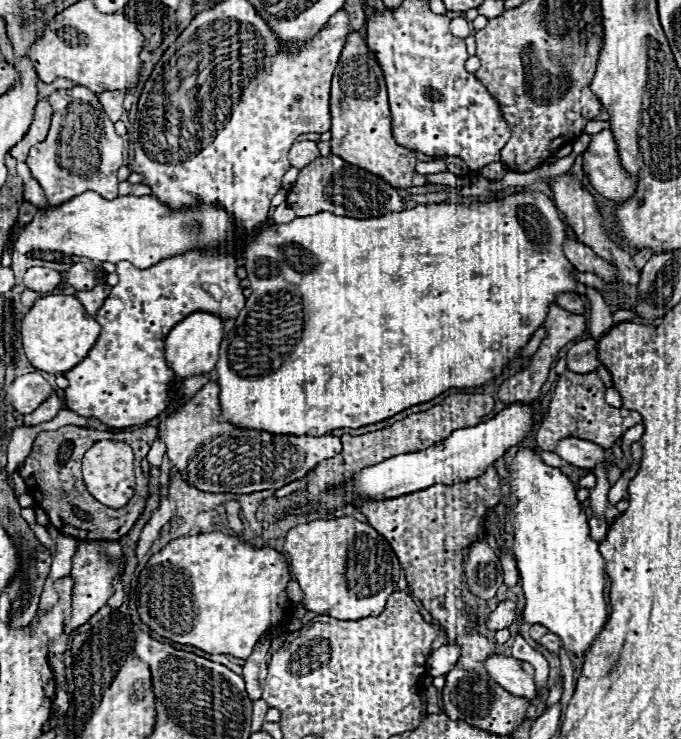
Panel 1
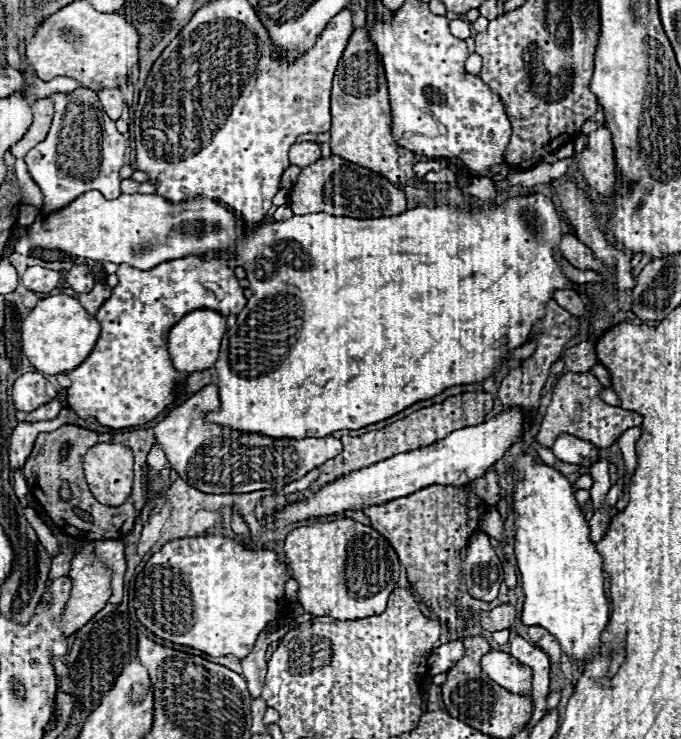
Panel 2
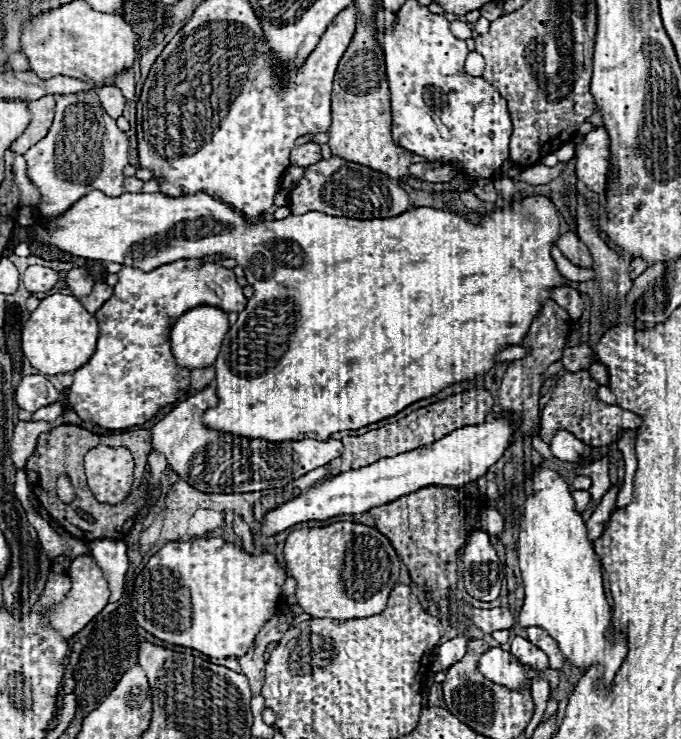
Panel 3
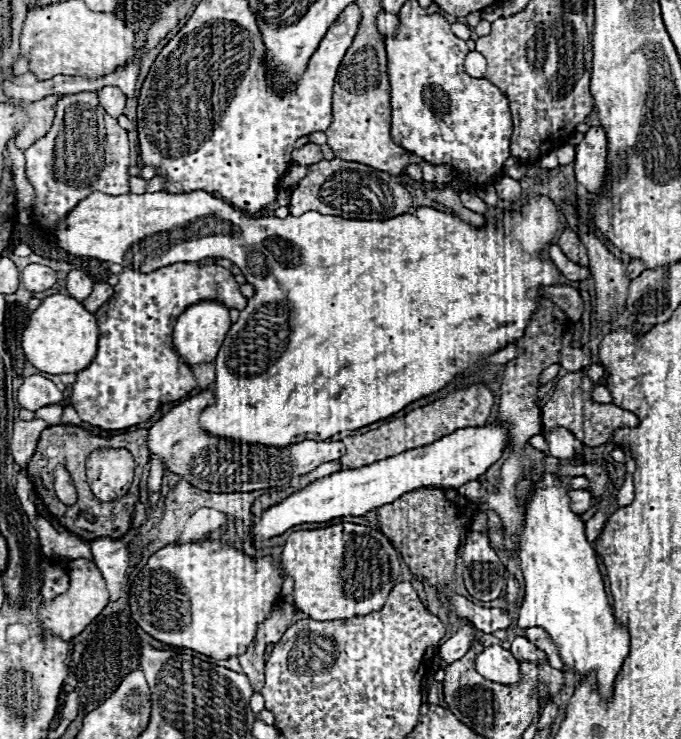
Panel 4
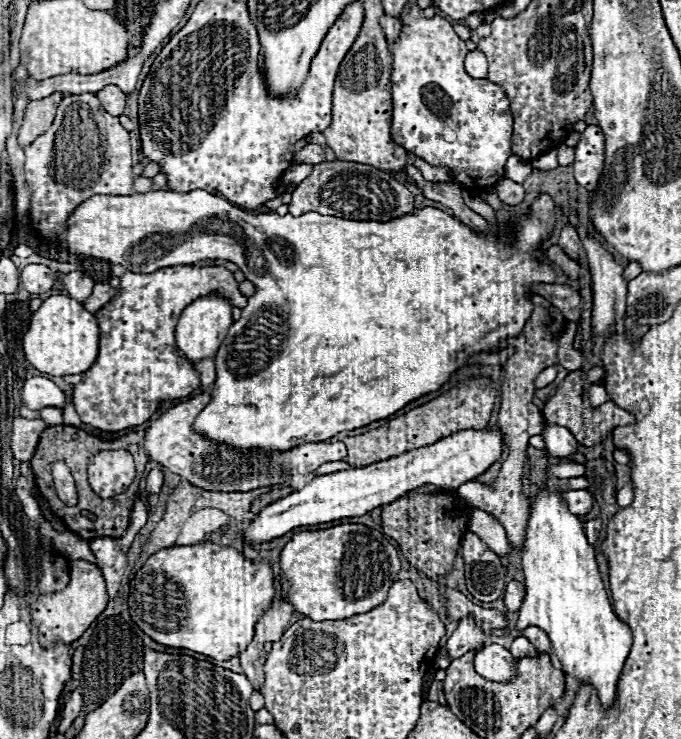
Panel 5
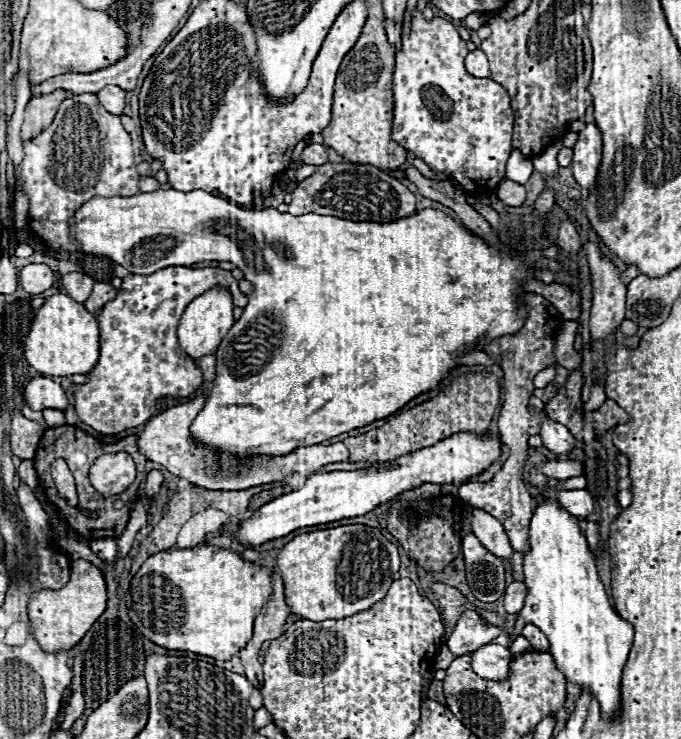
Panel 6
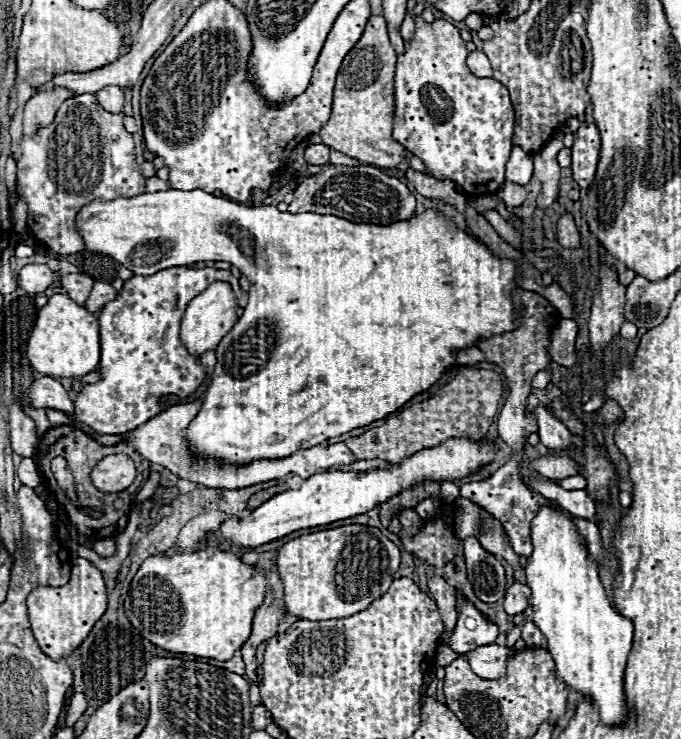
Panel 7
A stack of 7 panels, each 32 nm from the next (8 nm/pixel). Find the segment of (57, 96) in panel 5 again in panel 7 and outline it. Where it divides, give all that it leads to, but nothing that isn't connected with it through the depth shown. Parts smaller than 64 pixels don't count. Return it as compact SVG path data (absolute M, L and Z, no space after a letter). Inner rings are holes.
M68 88L36 92L24 106L24 134L32 134L40 124L52 124L60 104L72 96L74 92L68 92Z

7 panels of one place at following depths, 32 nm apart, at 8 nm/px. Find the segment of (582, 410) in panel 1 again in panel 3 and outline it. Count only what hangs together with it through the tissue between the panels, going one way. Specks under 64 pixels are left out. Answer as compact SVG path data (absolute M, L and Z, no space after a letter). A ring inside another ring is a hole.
M586 370L582 372L566 372L554 386L552 400L544 406L542 410L542 420L540 420L540 438L544 442L550 442L552 434L556 430L568 430L572 432L578 440L582 440L588 446L606 446L616 440L616 434L624 428L638 428L640 426L640 416L634 412L622 410L620 406L604 404L594 398L596 388L600 384L590 378Z

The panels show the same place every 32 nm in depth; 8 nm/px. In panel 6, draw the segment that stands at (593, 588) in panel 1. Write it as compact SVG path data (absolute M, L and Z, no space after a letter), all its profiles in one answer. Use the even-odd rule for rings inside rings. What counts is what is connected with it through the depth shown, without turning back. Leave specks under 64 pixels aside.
M544 498L534 510L534 516L530 520L530 552L524 554L524 574L526 574L526 586L530 588L530 594L520 612L520 620L516 621L510 641L513 642L521 634L528 622L536 624L548 636L550 654L554 656L558 670L564 674L564 678L570 684L576 684L580 690L592 692L600 704L602 718L614 720L622 712L620 682L622 682L622 670L632 646L632 624L628 620L622 620L616 614L616 610L610 606L604 584L600 582L600 576L596 570L596 560L586 544L586 538L582 536L578 528L578 518L566 512L560 506L560 502L554 498Z

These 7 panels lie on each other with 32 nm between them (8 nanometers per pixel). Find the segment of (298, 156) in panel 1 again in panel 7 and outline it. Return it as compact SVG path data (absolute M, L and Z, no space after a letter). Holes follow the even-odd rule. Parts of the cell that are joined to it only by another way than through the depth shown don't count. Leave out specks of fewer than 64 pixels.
M310 144L304 150L304 158L310 166L324 166L330 162L330 148L326 144Z

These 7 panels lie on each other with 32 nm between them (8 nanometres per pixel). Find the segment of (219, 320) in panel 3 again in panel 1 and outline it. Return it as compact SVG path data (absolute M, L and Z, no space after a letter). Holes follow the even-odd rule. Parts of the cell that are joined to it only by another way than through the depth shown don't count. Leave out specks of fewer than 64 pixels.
M192 312L184 320L180 320L166 338L166 360L172 372L180 378L188 378L194 374L204 374L214 368L218 360L220 340L224 336L224 320L210 312Z

